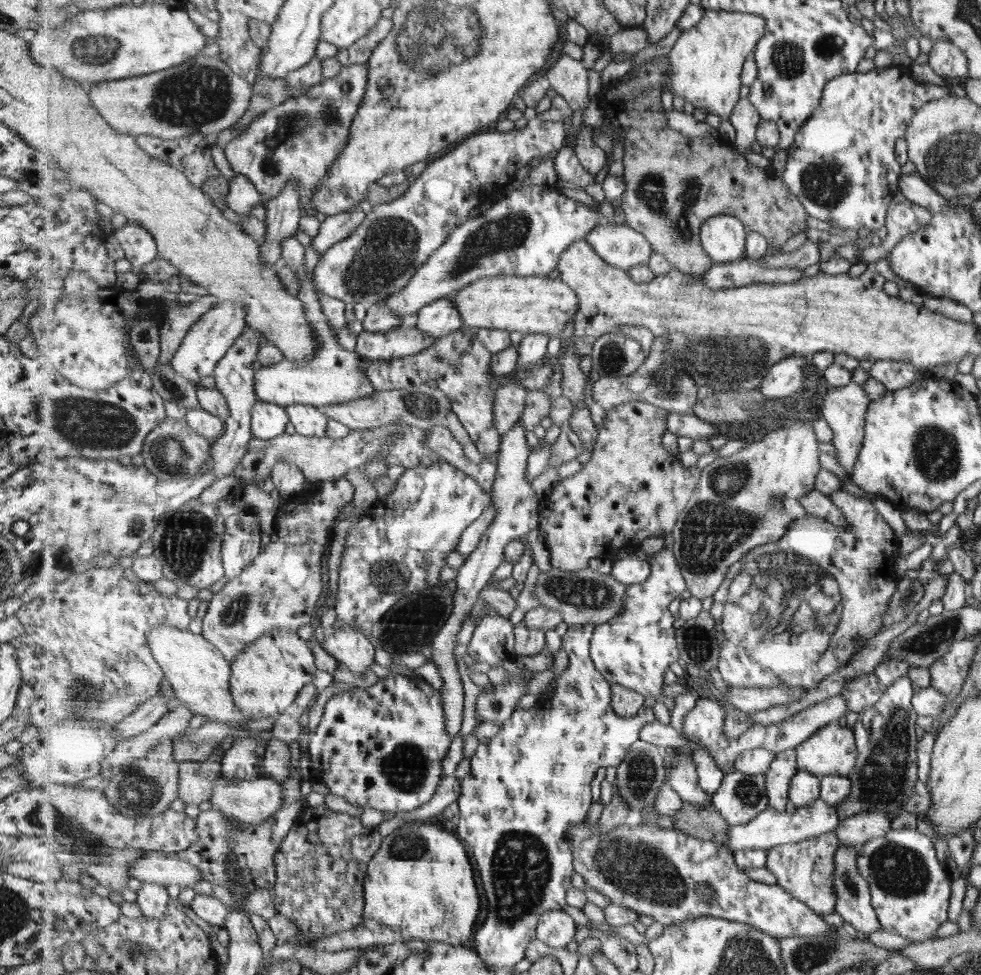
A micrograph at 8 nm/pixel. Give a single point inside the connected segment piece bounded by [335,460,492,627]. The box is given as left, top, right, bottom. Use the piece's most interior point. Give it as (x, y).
(401, 544)

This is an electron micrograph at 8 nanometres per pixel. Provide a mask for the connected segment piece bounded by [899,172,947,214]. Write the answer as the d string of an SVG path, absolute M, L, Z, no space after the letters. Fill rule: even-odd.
M917 172L903 174L899 179L899 192L913 204L919 204L926 212L941 213L947 206L947 198L941 196L934 188L923 182Z

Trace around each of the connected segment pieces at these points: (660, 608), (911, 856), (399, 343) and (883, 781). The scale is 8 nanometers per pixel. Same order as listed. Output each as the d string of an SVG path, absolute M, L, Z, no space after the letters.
M662 548L647 560L652 564L650 578L644 584L630 586L626 610L621 617L595 628L590 655L595 666L611 684L619 683L640 692L644 697L661 700L665 689L665 672L673 662L680 660L675 616L671 607L688 590L688 585L673 550Z
M888 829L885 836L874 838L867 842L859 852L858 867L867 882L870 884L872 904L879 915L879 921L884 930L911 938L912 942L920 943L929 938L941 922L947 918L947 906L951 896L951 880L945 868L937 862L933 844L927 836L918 833L915 829Z
M411 323L383 333L362 330L358 334L357 352L369 362L415 356L435 346L438 338Z
M905 675L896 678L885 687L883 697L876 706L859 714L858 721L853 727L858 744L858 763L849 776L849 779L853 781L853 788L851 788L849 798L843 800L841 804L837 804L842 820L867 812L885 814L890 807L897 809L909 800L911 789L913 789L915 779L917 779L914 730L917 715L910 704L913 696L913 685L909 681L909 677Z

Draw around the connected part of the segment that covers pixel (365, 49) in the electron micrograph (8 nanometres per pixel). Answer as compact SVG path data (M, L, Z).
M379 18L377 26L373 26L363 38L359 38L353 46L346 48L347 62L343 66L349 64L361 64L368 68L368 60L372 54L373 49L382 41L393 27L392 19Z

